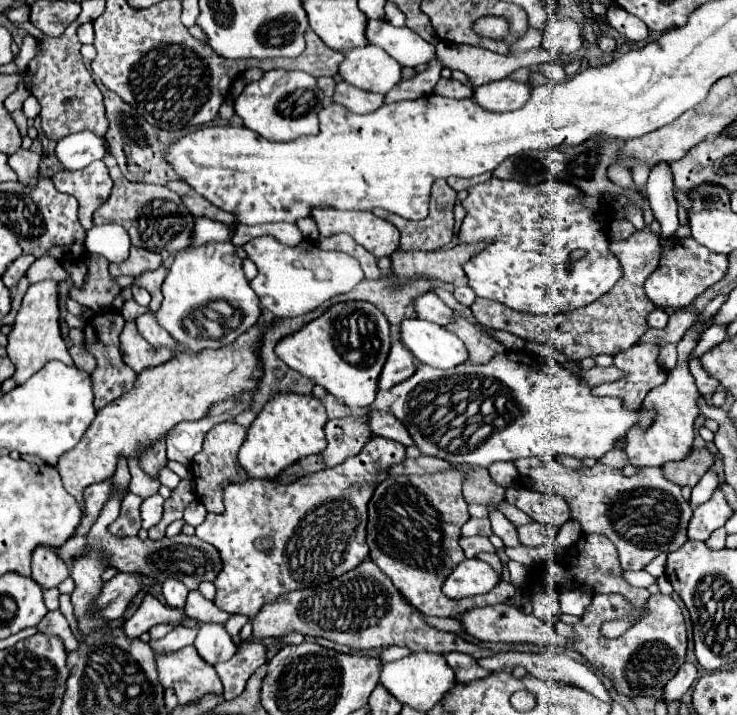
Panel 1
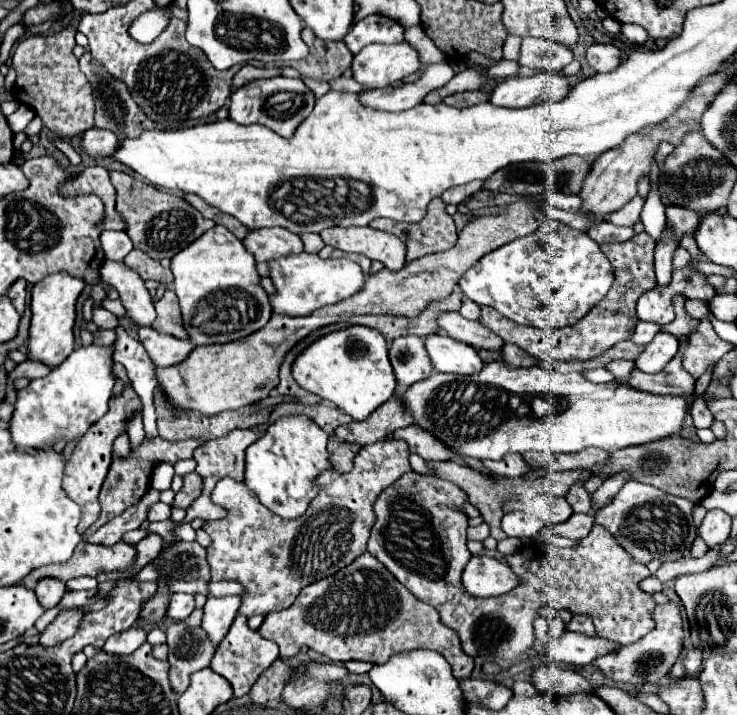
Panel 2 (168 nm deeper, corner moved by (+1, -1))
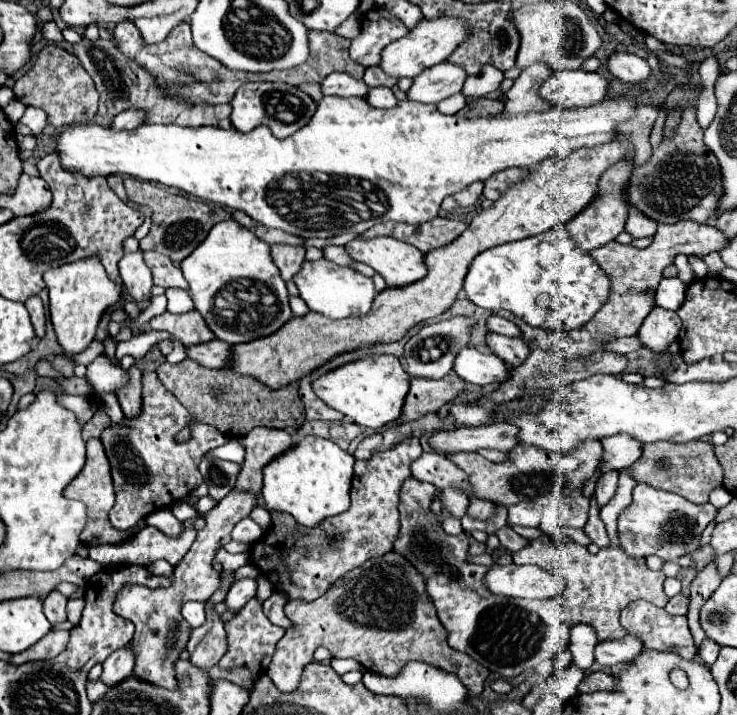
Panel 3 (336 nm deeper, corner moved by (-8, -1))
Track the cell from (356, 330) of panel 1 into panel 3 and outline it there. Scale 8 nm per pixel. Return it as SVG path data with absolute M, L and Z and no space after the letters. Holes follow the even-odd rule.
M375 356L351 362L321 376L313 382L313 390L325 404L343 416L349 416L353 422L367 428L383 428L401 418L405 396L409 392L409 380L411 376L403 370L395 356Z

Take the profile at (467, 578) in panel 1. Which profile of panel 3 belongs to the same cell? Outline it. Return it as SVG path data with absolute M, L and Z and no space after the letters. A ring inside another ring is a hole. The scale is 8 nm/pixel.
M491 566L485 584L491 592L501 596L515 596L515 598L535 598L547 600L555 598L565 590L565 580L557 574L551 574L537 566Z

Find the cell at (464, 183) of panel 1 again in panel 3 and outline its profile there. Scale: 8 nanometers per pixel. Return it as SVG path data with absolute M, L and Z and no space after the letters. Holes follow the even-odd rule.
M473 182L473 184L469 184L467 188L463 188L461 192L457 192L457 194L453 194L453 196L445 198L443 204L441 204L441 208L453 210L453 208L457 208L457 206L473 206L473 204L479 200L481 192L483 192L483 182Z

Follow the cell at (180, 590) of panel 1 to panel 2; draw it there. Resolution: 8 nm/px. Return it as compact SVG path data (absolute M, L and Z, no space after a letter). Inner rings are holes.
M176 592L170 598L168 604L168 618L170 620L184 620L186 616L190 616L194 610L194 596L192 594L184 594L184 592Z

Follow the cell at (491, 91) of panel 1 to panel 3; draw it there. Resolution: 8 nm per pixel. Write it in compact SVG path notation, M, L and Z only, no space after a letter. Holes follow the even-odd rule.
M563 70L553 72L549 80L541 86L541 98L551 104L559 104L565 108L581 108L595 106L607 98L609 82L597 72L585 70Z

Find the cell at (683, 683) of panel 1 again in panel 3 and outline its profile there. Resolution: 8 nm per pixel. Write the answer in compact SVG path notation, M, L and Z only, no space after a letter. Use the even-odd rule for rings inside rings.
M705 638L705 640L701 642L701 646L699 646L699 658L701 658L707 666L711 666L711 664L717 660L719 650L721 650L721 646L719 646L715 640Z

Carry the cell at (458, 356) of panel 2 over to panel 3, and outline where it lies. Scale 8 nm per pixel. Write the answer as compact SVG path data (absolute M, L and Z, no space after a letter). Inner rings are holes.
M465 348L455 358L453 368L465 382L487 386L493 382L509 380L509 366L493 352L479 352L477 348Z

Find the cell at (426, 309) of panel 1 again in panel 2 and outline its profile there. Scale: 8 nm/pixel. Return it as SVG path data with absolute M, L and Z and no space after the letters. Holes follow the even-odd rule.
M440 312L438 314L438 328L452 336L454 340L460 340L470 346L480 346L486 350L500 350L504 346L502 338L492 334L492 330L484 328L480 322L466 320L458 312Z

